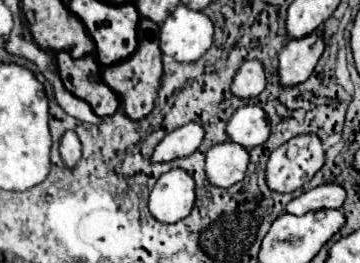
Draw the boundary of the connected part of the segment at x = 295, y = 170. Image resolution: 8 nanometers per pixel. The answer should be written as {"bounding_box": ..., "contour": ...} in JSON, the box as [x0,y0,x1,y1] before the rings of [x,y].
{"bounding_box":[267,134,325,192],"contour":[[[315,134],[293,136],[275,148],[267,162],[267,186],[275,192],[295,192],[325,164],[325,150]]]}

